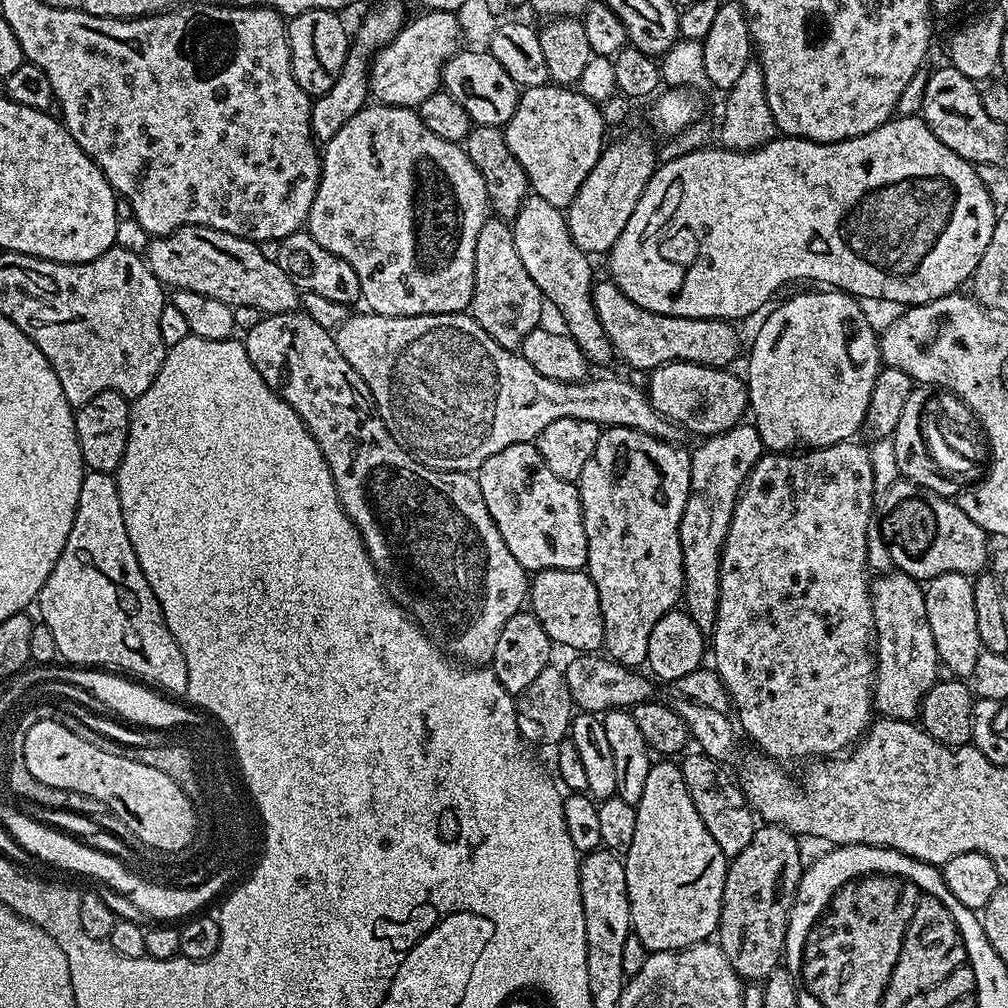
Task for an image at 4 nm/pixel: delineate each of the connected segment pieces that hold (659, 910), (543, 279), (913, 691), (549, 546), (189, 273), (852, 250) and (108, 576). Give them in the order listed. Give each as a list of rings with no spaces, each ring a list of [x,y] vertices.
[[[660,758],[653,763],[642,798],[635,805],[638,823],[634,826],[634,842],[630,842],[628,851],[622,856],[632,931],[649,953],[676,952],[679,948],[703,944],[711,937],[708,935],[711,932],[713,935],[720,927],[720,907],[729,857],[718,850],[718,842],[714,842],[714,838],[710,838],[710,830],[702,826],[702,818],[698,818],[698,810],[694,810],[690,790],[675,759]]]
[[[532,194],[525,200],[522,210],[516,215],[515,220],[511,221],[510,227],[514,234],[514,246],[518,250],[518,258],[522,258],[522,266],[526,266],[526,274],[530,274],[530,278],[534,278],[534,286],[538,286],[545,301],[551,307],[552,304],[556,307],[557,314],[564,319],[563,327],[568,335],[574,338],[574,342],[578,342],[589,365],[608,364],[614,360],[612,343],[606,338],[606,330],[602,330],[602,322],[598,318],[596,307],[592,304],[594,279],[592,280],[592,264],[588,261],[591,259],[589,253],[583,252],[574,242],[574,238],[570,238],[565,213],[559,208],[550,206],[550,202],[546,202],[546,198]]]
[[[893,570],[877,575],[871,581],[870,591],[876,627],[875,711],[889,720],[915,721],[919,717],[924,696],[936,685],[942,672],[940,655],[934,646],[934,634],[930,634],[930,622],[926,622],[924,588],[921,581]]]
[[[535,443],[498,450],[498,454],[482,462],[478,479],[482,498],[486,498],[486,510],[490,510],[502,542],[510,546],[510,554],[518,558],[525,572],[580,570],[587,565],[588,547],[579,487],[573,481],[558,478],[558,474],[546,466]]]
[[[182,226],[168,236],[158,236],[147,242],[148,269],[169,289],[194,290],[218,298],[218,302],[226,302],[233,308],[254,306],[262,314],[295,312],[301,303],[301,293],[295,282],[282,266],[262,258],[256,242],[206,226]]]
[[[920,116],[893,118],[878,126],[878,130],[870,130],[870,134],[829,144],[780,134],[769,144],[753,148],[750,152],[736,152],[723,146],[712,147],[705,146],[665,159],[665,164],[663,161],[657,167],[646,190],[642,190],[642,198],[638,198],[638,206],[634,206],[634,214],[630,214],[630,222],[626,222],[626,230],[618,234],[618,242],[614,242],[612,251],[607,253],[611,283],[616,284],[618,290],[630,298],[630,302],[654,314],[741,322],[747,316],[754,315],[783,284],[792,284],[795,280],[817,280],[820,283],[817,285],[847,292],[864,302],[889,300],[899,306],[925,304],[953,295],[959,289],[956,288],[959,284],[967,285],[971,281],[972,273],[978,262],[982,262],[982,254],[986,254],[986,246],[990,246],[990,238],[994,234],[998,209],[990,194],[986,194],[986,186],[982,186],[978,178],[976,165],[958,158],[950,146],[942,146],[942,142],[934,138],[934,130],[930,130]]]
[[[85,471],[82,478],[82,490],[78,494],[78,510],[74,514],[74,526],[70,526],[70,538],[66,538],[66,546],[54,562],[54,570],[50,570],[50,578],[42,586],[38,597],[40,604],[39,619],[54,634],[57,653],[61,657],[65,656],[72,666],[99,666],[104,670],[115,670],[120,674],[127,674],[137,681],[143,682],[161,693],[172,698],[184,698],[188,695],[188,671],[186,670],[186,658],[182,658],[182,650],[178,650],[178,642],[174,642],[174,634],[170,634],[168,629],[168,619],[162,614],[158,598],[154,598],[154,590],[150,582],[146,582],[146,574],[142,566],[138,566],[138,554],[134,554],[134,546],[130,546],[130,534],[126,534],[126,526],[122,518],[122,502],[118,498],[118,486],[116,478],[110,472]]]

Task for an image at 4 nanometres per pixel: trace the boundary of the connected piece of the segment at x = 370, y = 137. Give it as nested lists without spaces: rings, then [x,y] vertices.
[[[379,102],[369,103],[334,134],[322,148],[320,162],[320,181],[318,190],[314,194],[314,204],[310,206],[310,214],[306,231],[318,242],[318,246],[326,246],[330,254],[338,254],[350,266],[354,266],[354,274],[358,274],[360,294],[367,311],[377,312],[383,316],[425,316],[426,314],[450,314],[451,312],[463,312],[472,303],[472,291],[474,290],[474,246],[478,242],[478,230],[482,230],[484,221],[489,215],[488,195],[486,194],[486,182],[482,174],[470,162],[468,153],[463,147],[454,142],[446,142],[438,138],[422,122],[419,111],[414,108],[399,108]]]

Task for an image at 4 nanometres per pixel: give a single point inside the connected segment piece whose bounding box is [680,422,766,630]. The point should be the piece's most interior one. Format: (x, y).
(721, 463)

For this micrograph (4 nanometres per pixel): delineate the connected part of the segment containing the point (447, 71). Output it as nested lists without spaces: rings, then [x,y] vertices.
[[[461,50],[444,63],[442,88],[450,94],[450,98],[454,98],[465,108],[473,125],[485,124],[495,128],[508,123],[518,106],[522,91],[520,85],[514,82],[514,78],[510,78],[510,74],[502,70],[498,58],[494,58],[491,52],[471,50]]]

